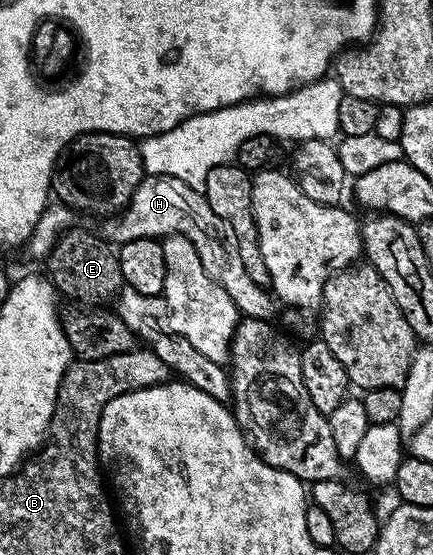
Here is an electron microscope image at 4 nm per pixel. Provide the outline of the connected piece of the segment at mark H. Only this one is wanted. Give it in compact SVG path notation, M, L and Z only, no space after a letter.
M147 175L117 220L118 229L114 236L119 245L141 236L165 238L181 234L188 237L200 254L200 262L204 262L204 270L218 281L220 286L224 286L224 290L228 290L232 302L243 317L267 322L275 319L275 297L263 285L248 278L248 270L244 270L244 262L240 262L238 247L232 243L231 237L226 234L222 237L210 236L210 231L216 226L219 227L220 221L212 214L206 204L205 195L199 189L189 188L187 184L171 176Z

